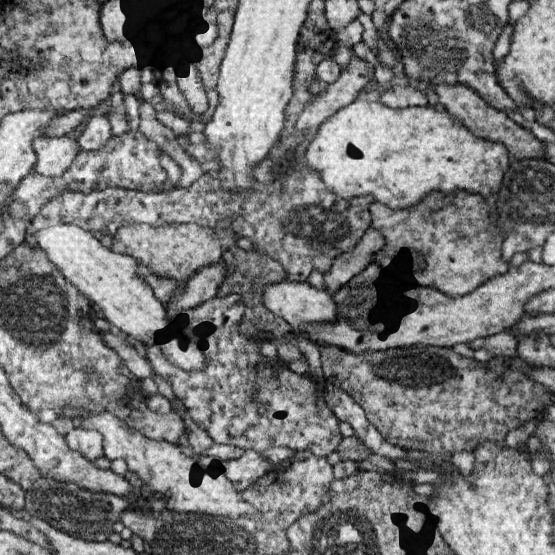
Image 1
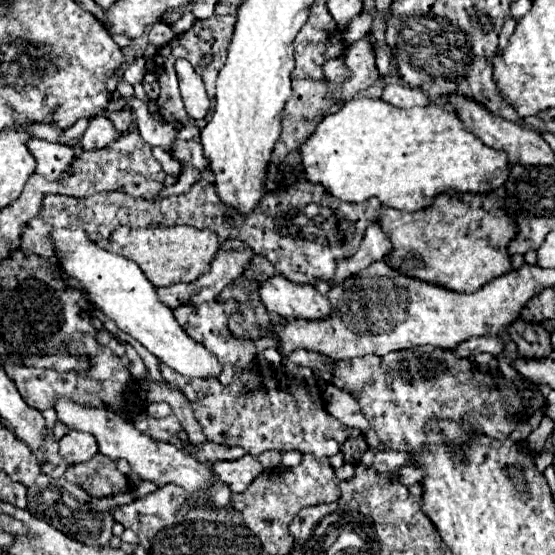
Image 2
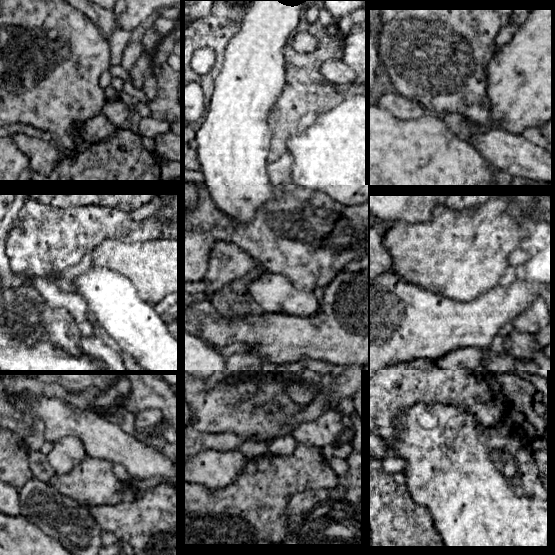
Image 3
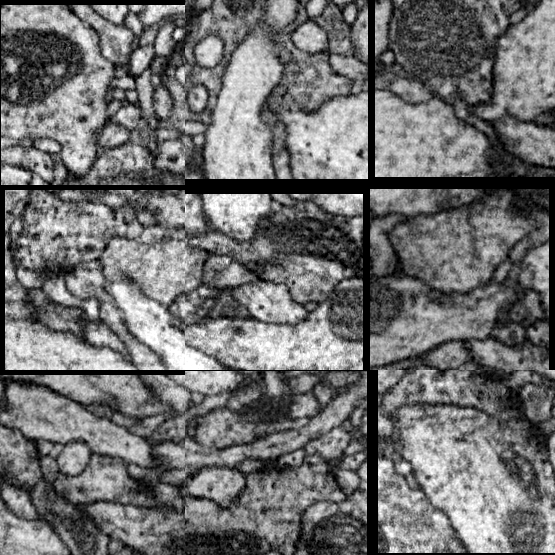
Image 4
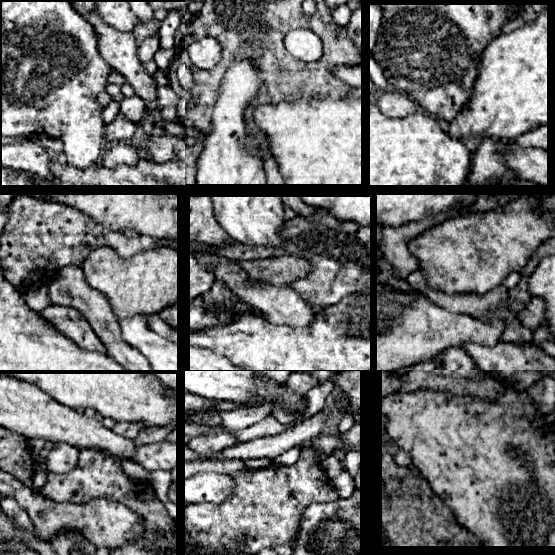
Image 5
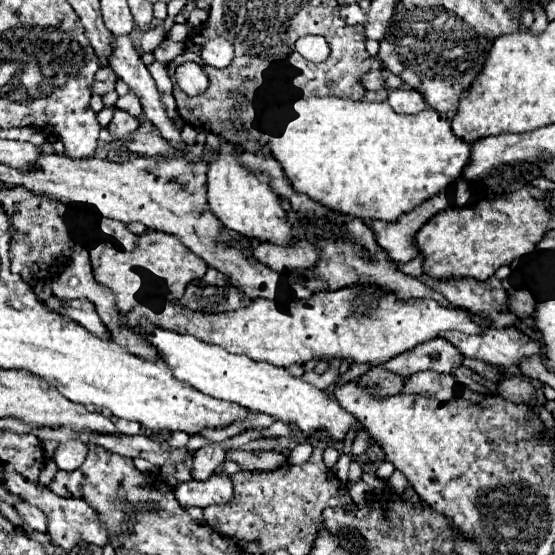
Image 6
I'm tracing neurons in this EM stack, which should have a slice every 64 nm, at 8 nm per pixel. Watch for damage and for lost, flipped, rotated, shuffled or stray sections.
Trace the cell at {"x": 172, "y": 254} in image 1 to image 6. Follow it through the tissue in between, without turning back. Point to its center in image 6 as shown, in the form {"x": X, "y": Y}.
{"x": 161, "y": 266}

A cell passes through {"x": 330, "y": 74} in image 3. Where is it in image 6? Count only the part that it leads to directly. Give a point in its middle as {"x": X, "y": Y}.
{"x": 372, "y": 81}

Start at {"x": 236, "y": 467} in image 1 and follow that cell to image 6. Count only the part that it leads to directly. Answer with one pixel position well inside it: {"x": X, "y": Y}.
{"x": 219, "y": 490}

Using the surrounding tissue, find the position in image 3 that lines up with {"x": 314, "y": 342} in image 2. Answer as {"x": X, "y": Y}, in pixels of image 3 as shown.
{"x": 311, "y": 342}

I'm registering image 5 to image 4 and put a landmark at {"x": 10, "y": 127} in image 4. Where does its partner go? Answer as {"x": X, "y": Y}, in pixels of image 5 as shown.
{"x": 12, "y": 124}

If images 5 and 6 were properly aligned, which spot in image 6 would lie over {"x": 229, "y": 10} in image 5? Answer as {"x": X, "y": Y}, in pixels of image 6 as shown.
{"x": 239, "y": 12}

